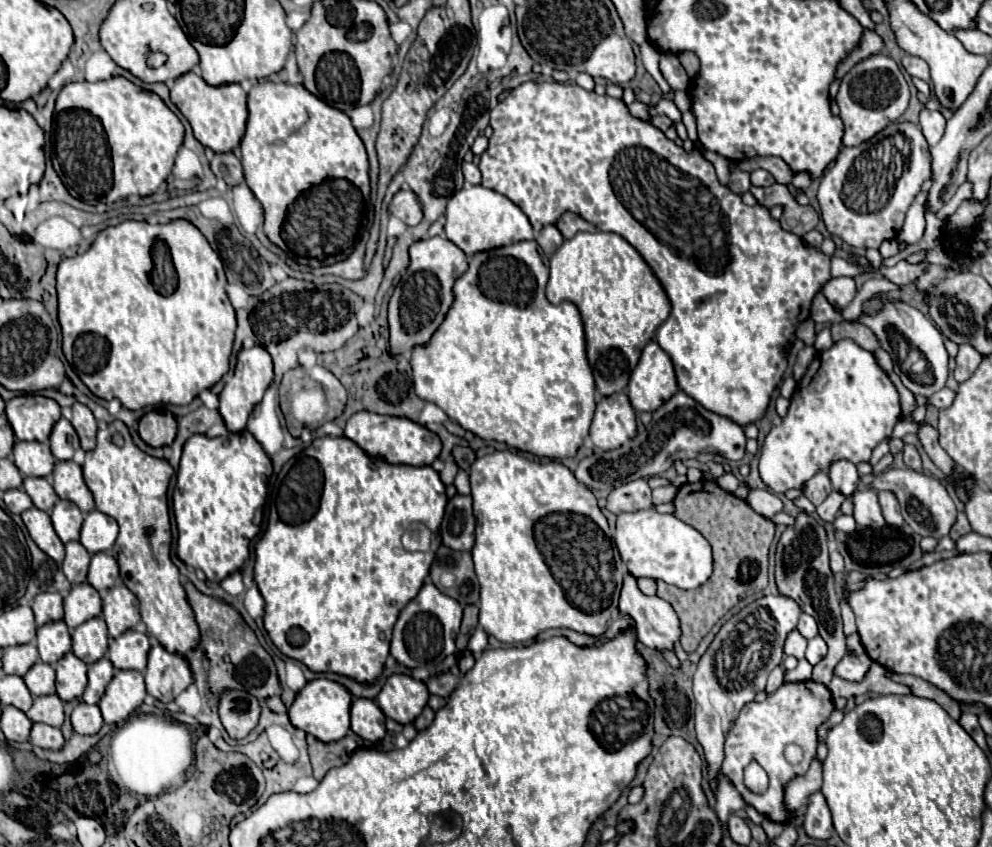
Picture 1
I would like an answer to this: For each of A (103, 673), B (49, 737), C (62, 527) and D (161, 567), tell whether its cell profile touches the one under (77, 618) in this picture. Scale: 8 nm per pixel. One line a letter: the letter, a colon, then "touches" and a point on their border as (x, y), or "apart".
A: apart
B: apart
C: apart
D: apart

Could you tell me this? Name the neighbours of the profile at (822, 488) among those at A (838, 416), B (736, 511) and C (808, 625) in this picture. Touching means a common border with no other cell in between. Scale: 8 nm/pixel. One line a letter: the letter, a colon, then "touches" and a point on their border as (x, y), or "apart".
A: touches (811, 477)
B: apart
C: apart

